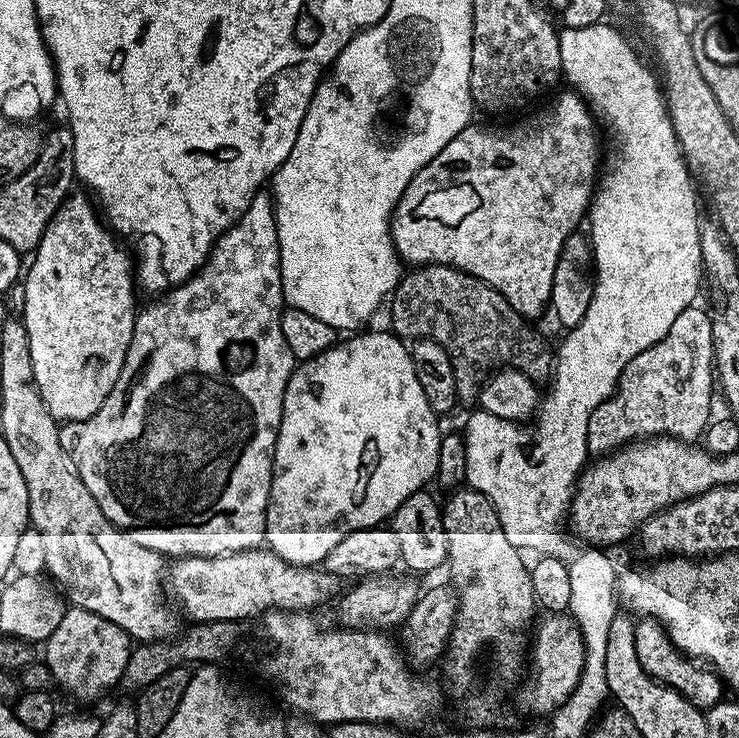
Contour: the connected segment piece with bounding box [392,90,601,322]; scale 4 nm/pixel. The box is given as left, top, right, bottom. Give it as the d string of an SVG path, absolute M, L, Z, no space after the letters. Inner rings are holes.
M564 90L560 101L553 108L538 113L536 120L530 121L529 124L514 125L512 132L499 132L496 128L475 128L475 126L464 128L450 142L450 146L442 150L442 154L426 162L426 166L422 166L422 170L418 170L414 178L410 178L410 186L406 186L402 198L397 202L392 212L392 245L396 248L397 256L408 266L445 264L462 270L486 282L494 290L498 290L498 294L502 294L502 298L506 298L506 302L514 306L519 316L523 316L529 322L535 321L535 316L542 315L549 307L554 282L554 266L558 266L558 254L562 254L562 246L566 238L573 235L579 229L576 227L585 219L598 187L598 173L601 171L600 136L596 133L596 128L598 129L597 121L589 112L588 105L584 103L582 97L571 90Z

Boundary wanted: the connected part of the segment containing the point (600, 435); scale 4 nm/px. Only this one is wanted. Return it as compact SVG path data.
M699 306L682 310L663 338L626 362L620 379L615 381L611 398L590 414L590 426L586 426L589 453L599 458L637 440L657 436L699 441L714 416L715 358L711 315Z

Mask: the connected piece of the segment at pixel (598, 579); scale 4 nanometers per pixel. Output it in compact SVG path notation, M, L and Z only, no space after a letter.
M588 548L584 553L577 553L569 561L570 570L570 606L569 615L579 626L583 636L584 664L578 686L564 704L566 710L586 710L586 716L594 716L597 706L608 696L606 686L606 651L609 642L610 627L618 614L615 594L618 568L615 568L609 553L601 549Z

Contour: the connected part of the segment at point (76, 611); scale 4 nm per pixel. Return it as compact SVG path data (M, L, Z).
M72 606L65 611L58 630L50 634L43 648L42 660L59 687L64 687L76 700L96 700L119 685L126 669L130 641L114 622L106 622L106 618L98 618L98 614L90 614L90 610Z

